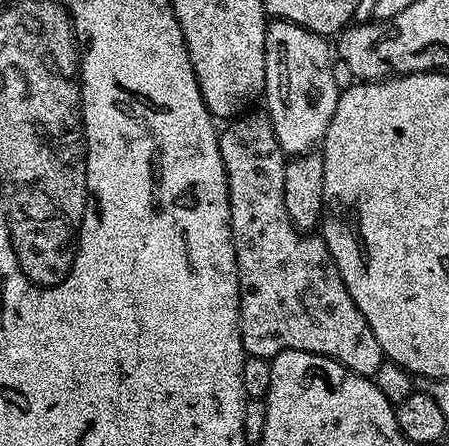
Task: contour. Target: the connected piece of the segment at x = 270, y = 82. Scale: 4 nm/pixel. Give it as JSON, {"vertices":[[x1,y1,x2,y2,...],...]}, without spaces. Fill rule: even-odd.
{"vertices":[[274,20,266,27,265,113,287,156,311,153,325,138,328,124,332,124,340,85,334,79,332,46,326,42,329,41,323,35,300,24]]}

